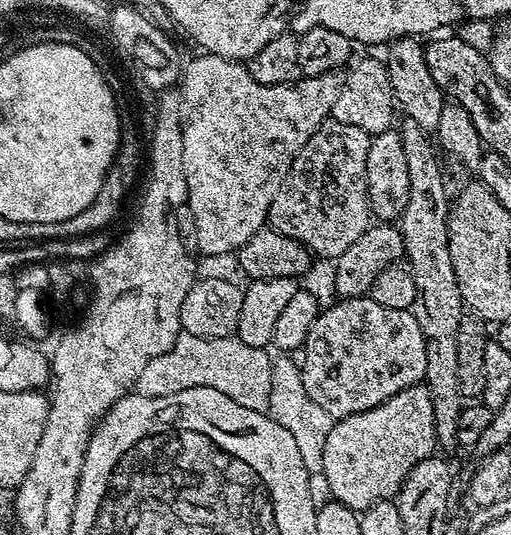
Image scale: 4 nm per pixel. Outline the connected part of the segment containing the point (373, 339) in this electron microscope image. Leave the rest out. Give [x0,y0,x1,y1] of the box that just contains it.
[301,295,425,418]

